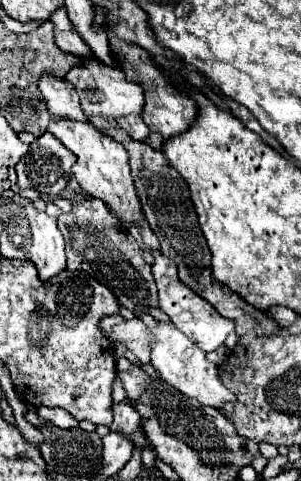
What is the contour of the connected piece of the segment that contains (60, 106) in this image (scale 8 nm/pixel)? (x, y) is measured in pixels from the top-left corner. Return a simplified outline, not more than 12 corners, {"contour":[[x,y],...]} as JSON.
{"contour":[[41,76],[39,90],[55,120],[87,122],[77,92]]}

